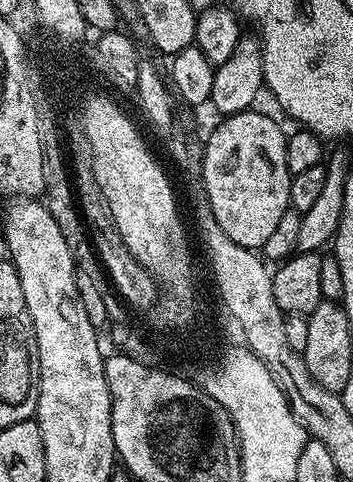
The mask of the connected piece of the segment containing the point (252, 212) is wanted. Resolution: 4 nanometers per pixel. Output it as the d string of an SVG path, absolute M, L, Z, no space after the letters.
M246 111L244 113L230 113L213 129L213 134L209 138L204 138L204 153L201 159L201 177L200 184L203 186L207 199L211 203L211 211L213 213L213 220L216 228L224 236L231 238L235 243L239 243L245 249L252 249L254 251L260 250L260 245L263 247L270 244L271 231L275 231L275 227L279 227L279 221L286 215L287 210L290 208L289 204L289 182L291 174L287 163L285 162L285 142L287 140L286 134L281 134L281 129L269 117L264 117L261 113L253 113L254 111Z

